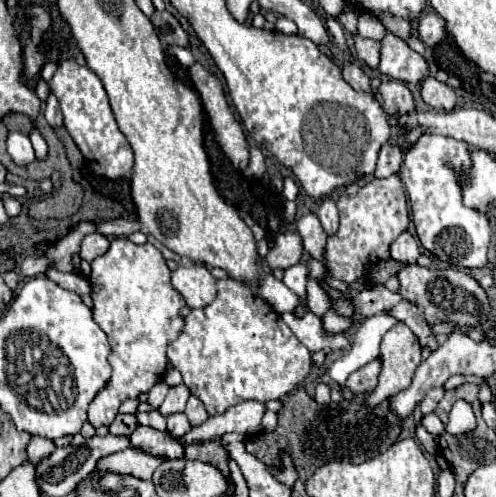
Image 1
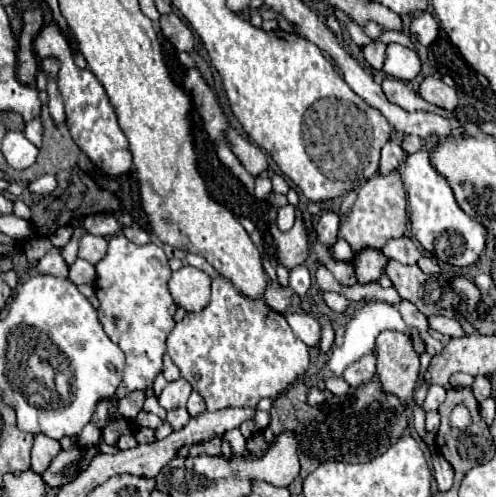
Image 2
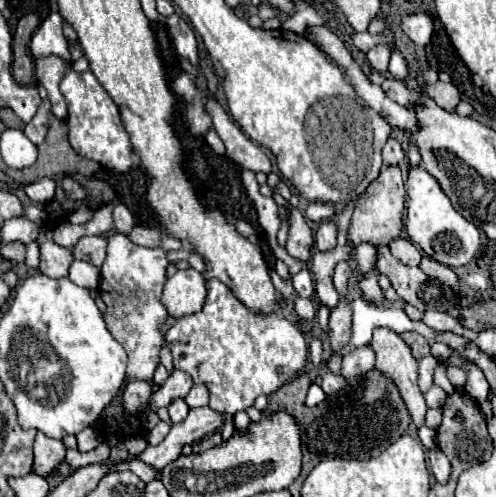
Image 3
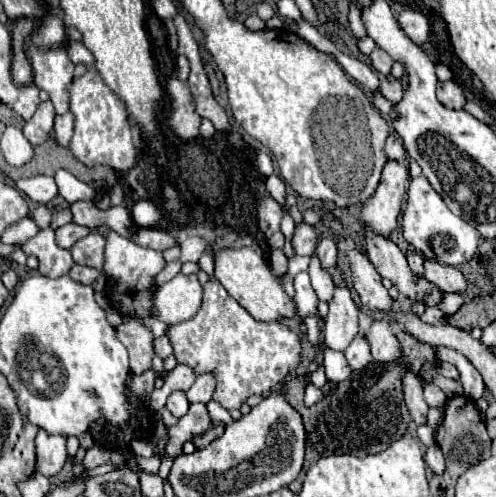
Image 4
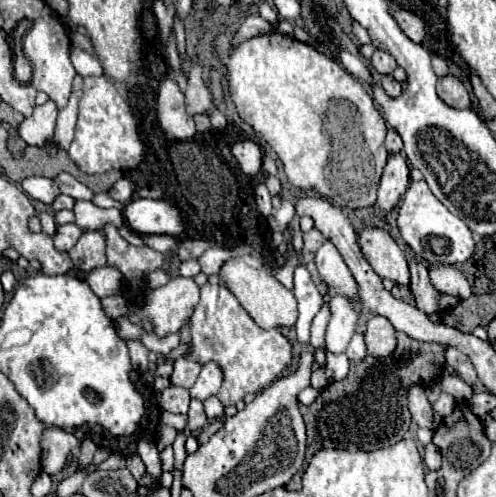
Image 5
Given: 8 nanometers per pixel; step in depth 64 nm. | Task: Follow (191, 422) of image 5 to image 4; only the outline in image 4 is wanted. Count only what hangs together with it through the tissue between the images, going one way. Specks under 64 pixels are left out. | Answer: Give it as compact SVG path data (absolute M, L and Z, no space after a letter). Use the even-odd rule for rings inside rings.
M192 404L188 414L184 418L180 418L178 424L168 430L168 444L158 454L162 458L164 456L168 456L168 458L180 456L184 442L192 440L194 436L204 434L210 426L212 426L212 420L210 420L208 408L204 404Z

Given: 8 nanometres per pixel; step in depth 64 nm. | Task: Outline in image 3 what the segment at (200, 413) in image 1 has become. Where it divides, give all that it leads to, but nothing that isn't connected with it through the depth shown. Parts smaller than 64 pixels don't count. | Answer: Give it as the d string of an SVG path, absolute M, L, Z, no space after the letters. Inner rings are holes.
M192 386L190 394L186 396L186 404L188 408L200 408L200 406L208 406L208 388L206 386Z

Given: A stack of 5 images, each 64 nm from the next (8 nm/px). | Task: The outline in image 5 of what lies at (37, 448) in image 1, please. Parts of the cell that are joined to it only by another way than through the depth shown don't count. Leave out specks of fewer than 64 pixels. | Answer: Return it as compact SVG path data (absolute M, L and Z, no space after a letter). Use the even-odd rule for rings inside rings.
M46 428L40 446L42 446L42 470L52 476L64 468L68 454L78 450L80 442L74 434L66 430Z

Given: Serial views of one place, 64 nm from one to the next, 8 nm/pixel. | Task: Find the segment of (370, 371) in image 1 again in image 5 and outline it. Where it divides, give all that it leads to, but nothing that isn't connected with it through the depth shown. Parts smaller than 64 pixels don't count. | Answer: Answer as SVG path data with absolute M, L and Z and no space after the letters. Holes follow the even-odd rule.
M356 332L348 350L346 350L346 356L350 358L350 362L360 362L360 360L366 358L366 354L368 354L368 350L366 350L366 344L364 344L364 336L360 332Z

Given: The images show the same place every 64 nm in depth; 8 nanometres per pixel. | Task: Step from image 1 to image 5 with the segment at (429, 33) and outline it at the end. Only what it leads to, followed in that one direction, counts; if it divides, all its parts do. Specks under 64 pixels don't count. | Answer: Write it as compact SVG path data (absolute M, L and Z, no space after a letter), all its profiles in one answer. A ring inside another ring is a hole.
M398 10L394 12L394 20L398 22L398 26L402 28L402 32L412 40L412 42L422 42L426 36L426 26L424 20L408 10Z

